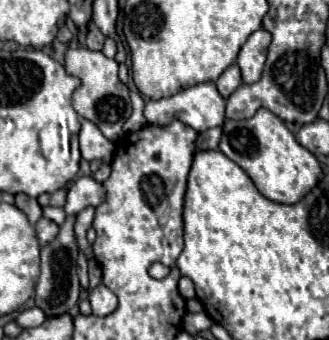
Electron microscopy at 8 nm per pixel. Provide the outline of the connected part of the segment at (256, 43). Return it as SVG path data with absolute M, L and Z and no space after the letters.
M258 29L242 45L236 63L242 71L242 81L244 83L256 83L260 79L264 63L266 63L266 51L268 51L270 39L272 37L266 29Z

